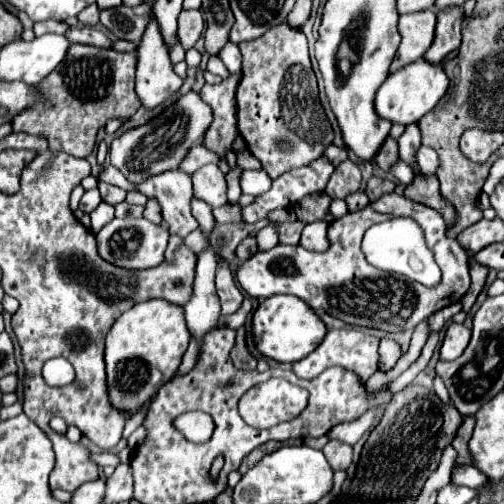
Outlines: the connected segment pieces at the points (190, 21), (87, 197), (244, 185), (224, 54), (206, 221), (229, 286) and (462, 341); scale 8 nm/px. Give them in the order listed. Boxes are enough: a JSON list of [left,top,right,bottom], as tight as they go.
[[177,10,203,48],[79,188,101,214],[239,170,271,196],[217,42,241,74],[191,200,215,236],[217,254,243,314],[441,324,471,360]]

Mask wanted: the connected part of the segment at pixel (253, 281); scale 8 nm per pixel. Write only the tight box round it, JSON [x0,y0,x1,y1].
[237,192,467,332]

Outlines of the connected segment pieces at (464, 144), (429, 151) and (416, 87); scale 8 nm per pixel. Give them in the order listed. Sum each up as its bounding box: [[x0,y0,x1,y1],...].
[[461,130,485,162],[415,146,439,172],[375,58,449,126]]

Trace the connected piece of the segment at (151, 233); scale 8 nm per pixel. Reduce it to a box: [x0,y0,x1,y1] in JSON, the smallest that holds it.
[97,218,169,270]

